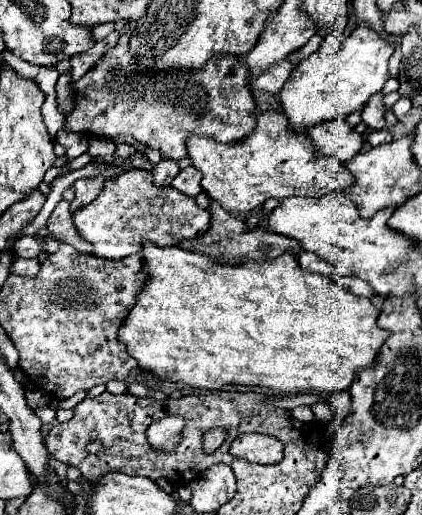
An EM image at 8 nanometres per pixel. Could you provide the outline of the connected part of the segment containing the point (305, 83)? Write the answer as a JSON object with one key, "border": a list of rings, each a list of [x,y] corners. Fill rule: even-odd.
{"border":[[[367,23],[357,25],[355,31],[341,41],[337,51],[327,47],[325,37],[321,49],[303,59],[293,69],[279,93],[281,107],[289,119],[291,129],[307,131],[317,123],[347,117],[355,109],[363,107],[371,95],[381,93],[383,85],[391,77],[387,71],[387,61],[393,55],[393,51],[395,43],[387,37],[377,35],[377,31],[373,31]]]}

